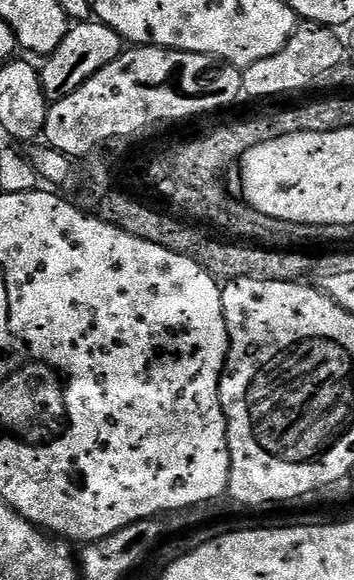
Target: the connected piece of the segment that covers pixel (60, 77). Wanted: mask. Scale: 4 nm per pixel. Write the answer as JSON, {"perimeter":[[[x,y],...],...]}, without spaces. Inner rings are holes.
{"perimeter":[[[98,21],[86,23],[72,22],[65,33],[65,41],[53,49],[53,53],[42,60],[39,67],[39,80],[41,89],[45,93],[48,104],[61,101],[65,96],[72,95],[89,77],[101,73],[105,65],[117,61],[117,57],[123,54],[125,41],[109,25]]]}

